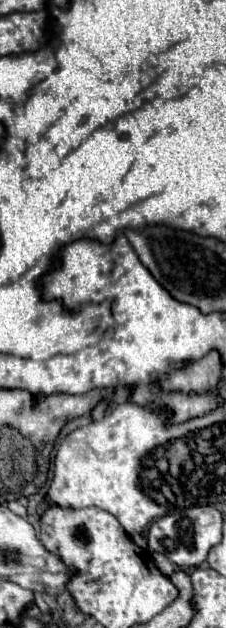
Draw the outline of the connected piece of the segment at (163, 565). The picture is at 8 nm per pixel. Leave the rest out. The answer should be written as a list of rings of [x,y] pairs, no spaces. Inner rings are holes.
[[[151,553],[151,555],[153,555],[153,559],[155,559],[157,569],[159,569],[165,577],[171,577],[171,573],[175,571],[175,565],[173,565],[165,555],[161,555],[161,553]]]

